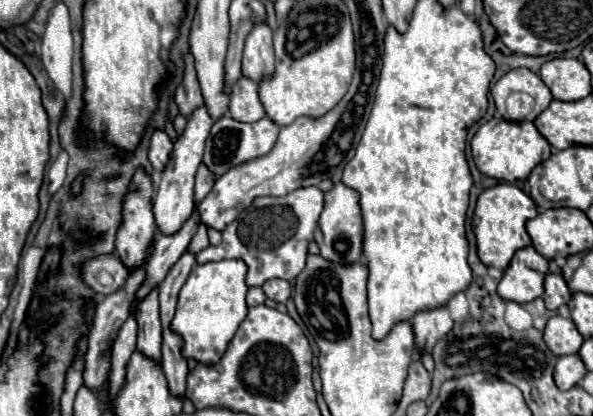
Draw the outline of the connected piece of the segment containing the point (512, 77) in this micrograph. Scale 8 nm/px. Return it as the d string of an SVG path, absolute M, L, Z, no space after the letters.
M527 68L511 70L501 80L497 80L497 84L491 88L491 96L493 96L493 100L497 104L497 110L503 118L507 118L505 100L511 92L527 92L529 96L533 96L535 110L529 114L529 120L535 120L553 100L551 90L545 86L545 82L535 72L531 72Z

